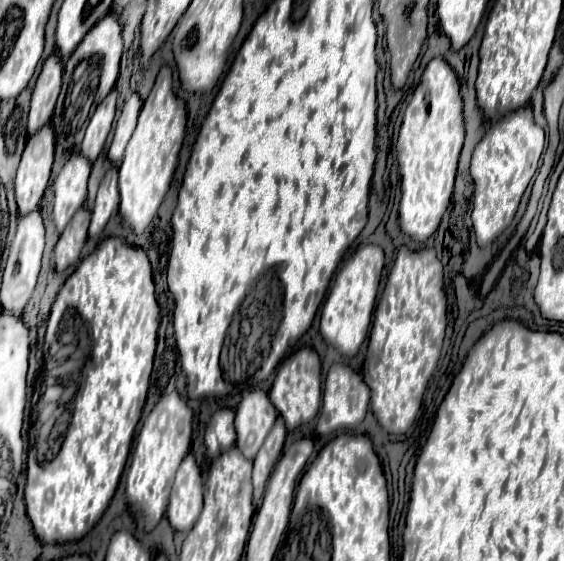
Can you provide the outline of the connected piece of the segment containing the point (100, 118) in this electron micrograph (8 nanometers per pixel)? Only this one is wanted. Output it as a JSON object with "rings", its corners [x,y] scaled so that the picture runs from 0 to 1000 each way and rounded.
{"rings":[[[197,159],[197,166],[172,187],[172,194],[154,223],[154,234],[151,234],[151,244],[144,255],[144,273],[158,287],[168,287],[186,258],[186,248],[193,241],[193,230],[197,230],[197,219],[204,209],[204,184],[207,184],[207,162]]]}

